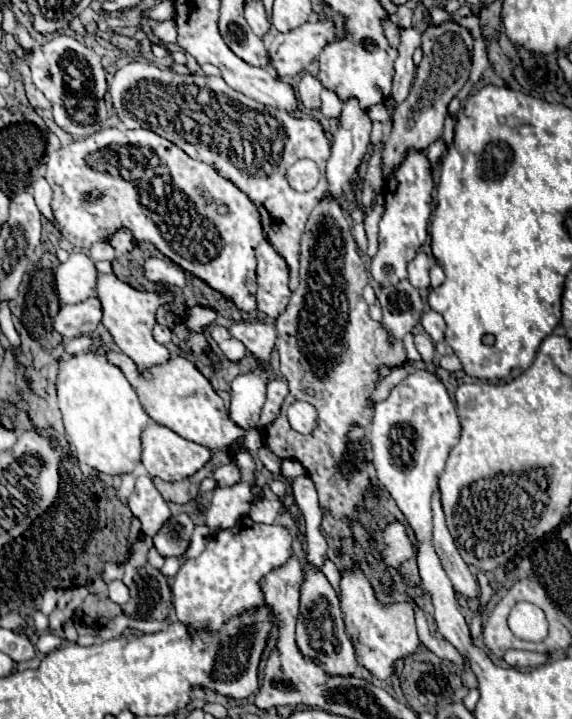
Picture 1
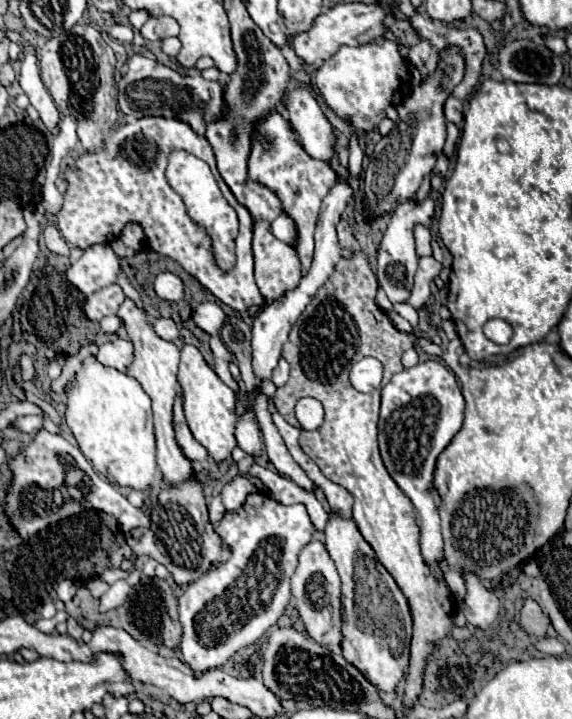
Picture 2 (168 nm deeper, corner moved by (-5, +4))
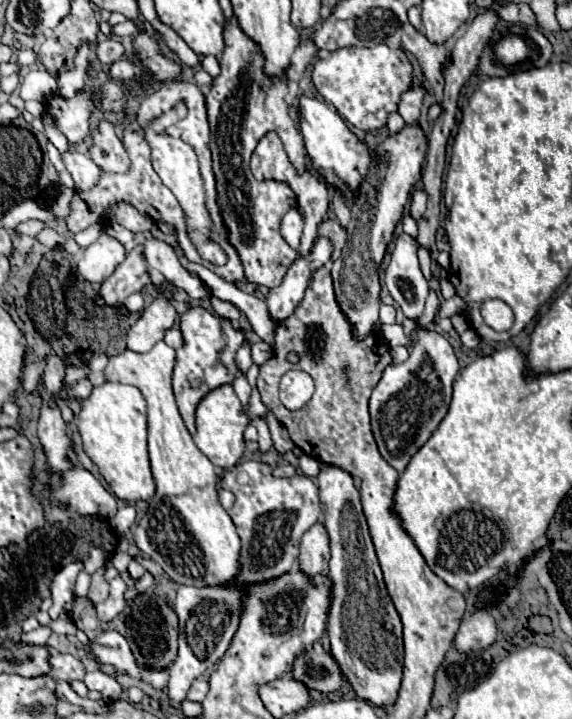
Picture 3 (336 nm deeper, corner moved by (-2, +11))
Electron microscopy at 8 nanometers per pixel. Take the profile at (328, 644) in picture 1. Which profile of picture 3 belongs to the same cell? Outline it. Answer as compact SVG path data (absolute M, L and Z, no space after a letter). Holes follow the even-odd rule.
M318 521L304 533L300 541L298 565L304 575L314 579L316 575L328 573L328 561L330 561L330 545L324 525Z

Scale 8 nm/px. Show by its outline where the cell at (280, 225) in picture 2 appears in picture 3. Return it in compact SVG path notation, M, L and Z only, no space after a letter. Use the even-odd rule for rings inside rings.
M290 209L280 223L280 233L284 237L284 241L292 247L298 249L298 241L302 235L302 217L298 217L298 209Z

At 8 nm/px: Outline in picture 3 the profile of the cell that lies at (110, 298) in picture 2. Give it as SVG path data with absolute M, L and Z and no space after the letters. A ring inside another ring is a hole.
M136 247L122 265L102 283L100 299L104 305L122 305L132 293L142 291L150 283L150 273L142 259L142 247Z

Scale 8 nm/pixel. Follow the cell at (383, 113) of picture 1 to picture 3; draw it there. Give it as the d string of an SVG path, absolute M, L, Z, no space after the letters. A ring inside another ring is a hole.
M412 87L408 89L402 97L400 97L400 103L398 103L398 113L402 115L402 119L406 123L410 121L418 121L420 117L420 105L426 95L426 91L422 87Z

